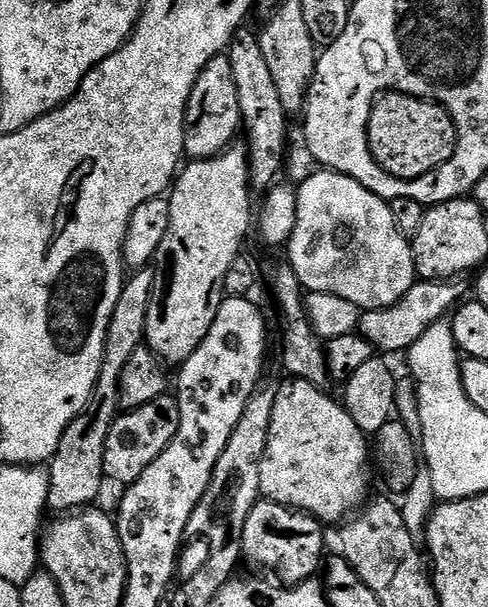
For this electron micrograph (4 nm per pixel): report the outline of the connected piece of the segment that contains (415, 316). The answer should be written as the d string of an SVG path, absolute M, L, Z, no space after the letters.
M418 280L413 283L401 302L382 310L364 311L357 325L358 331L373 345L374 351L385 356L404 355L413 347L415 340L419 340L419 336L423 336L423 332L431 328L431 324L448 319L452 315L463 298L457 284L453 280Z

